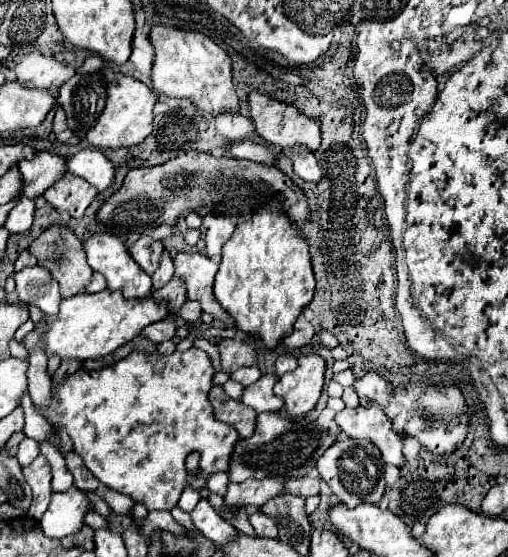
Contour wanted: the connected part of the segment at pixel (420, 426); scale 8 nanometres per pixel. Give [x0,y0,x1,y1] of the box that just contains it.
[354,372,466,454]

